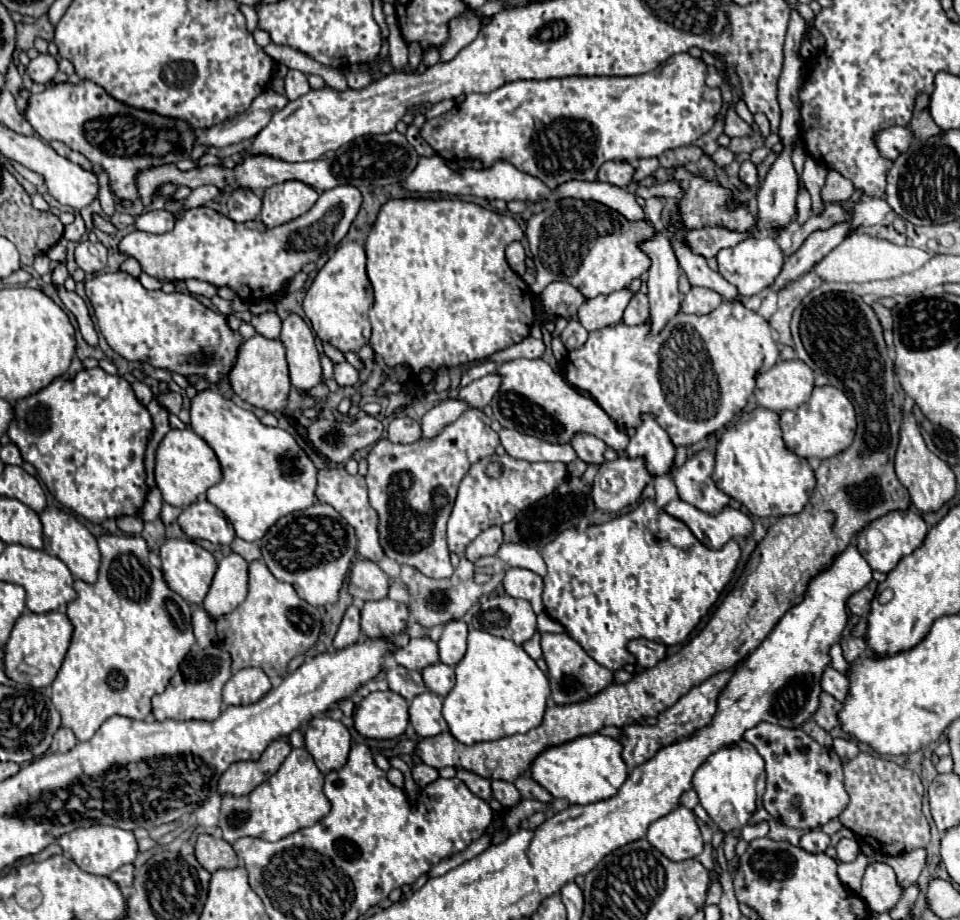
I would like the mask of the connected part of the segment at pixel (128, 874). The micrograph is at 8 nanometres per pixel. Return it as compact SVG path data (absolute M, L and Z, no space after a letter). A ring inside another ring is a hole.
M127 864L127 866L121 866L119 870L115 870L115 872L109 876L115 884L119 884L119 888L123 890L123 894L125 894L125 896L127 896L127 894L129 894L129 890L131 890L133 870L135 870L135 866L133 866L133 864Z

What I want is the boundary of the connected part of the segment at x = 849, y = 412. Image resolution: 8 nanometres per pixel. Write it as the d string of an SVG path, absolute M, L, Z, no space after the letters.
M823 386L815 388L813 396L809 402L799 406L797 410L785 410L779 414L779 426L783 430L783 440L785 446L803 458L833 458L835 454L843 452L855 436L855 410L849 398L833 388L833 386Z

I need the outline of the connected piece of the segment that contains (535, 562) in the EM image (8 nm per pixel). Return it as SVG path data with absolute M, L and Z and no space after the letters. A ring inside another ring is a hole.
M503 542L503 546L499 548L497 556L501 560L505 560L509 566L527 568L531 572L537 572L539 576L546 576L547 574L547 568L545 568L545 562L543 562L541 554L535 548L531 548L531 546Z

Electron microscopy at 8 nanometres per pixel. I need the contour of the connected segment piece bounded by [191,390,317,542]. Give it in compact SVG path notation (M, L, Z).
M205 390L191 400L191 428L213 448L223 468L223 480L207 490L207 500L227 516L239 538L247 542L261 540L279 518L315 504L317 470L289 432L261 424L253 412L223 398L219 390Z

